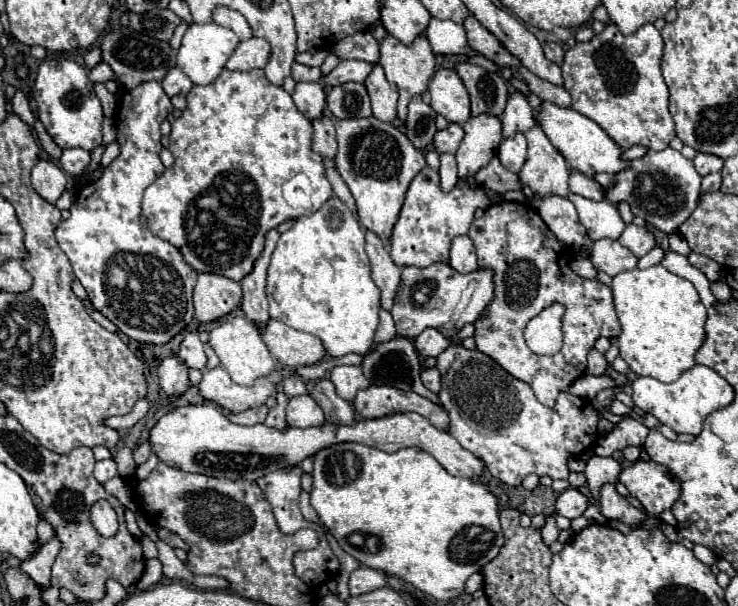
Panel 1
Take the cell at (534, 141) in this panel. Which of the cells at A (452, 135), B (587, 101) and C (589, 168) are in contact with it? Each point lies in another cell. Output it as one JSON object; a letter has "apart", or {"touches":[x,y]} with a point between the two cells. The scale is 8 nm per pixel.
{"A":"apart","B":"apart","C":{"touches":[554,145]}}

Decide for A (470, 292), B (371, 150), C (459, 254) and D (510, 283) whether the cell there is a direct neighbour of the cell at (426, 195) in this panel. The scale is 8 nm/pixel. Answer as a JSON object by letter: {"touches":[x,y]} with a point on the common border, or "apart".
{"A":{"touches":[424,267]},"B":{"touches":[403,204]},"C":{"touches":[450,245]},"D":{"touches":[470,225]}}

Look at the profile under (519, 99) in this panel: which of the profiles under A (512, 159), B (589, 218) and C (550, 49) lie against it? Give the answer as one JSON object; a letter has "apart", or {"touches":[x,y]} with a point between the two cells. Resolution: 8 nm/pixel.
{"A":{"touches":[513,135]},"B":"apart","C":"apart"}

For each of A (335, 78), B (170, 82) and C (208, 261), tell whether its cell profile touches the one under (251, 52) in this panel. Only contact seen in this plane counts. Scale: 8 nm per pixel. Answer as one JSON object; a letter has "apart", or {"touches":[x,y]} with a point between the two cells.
{"A":"apart","B":"apart","C":{"touches":[243,70]}}

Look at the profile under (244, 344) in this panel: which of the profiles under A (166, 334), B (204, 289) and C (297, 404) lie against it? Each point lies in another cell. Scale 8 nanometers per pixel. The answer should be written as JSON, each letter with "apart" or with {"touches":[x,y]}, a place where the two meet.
{"A":"apart","B":{"touches":[220,319]},"C":"apart"}

